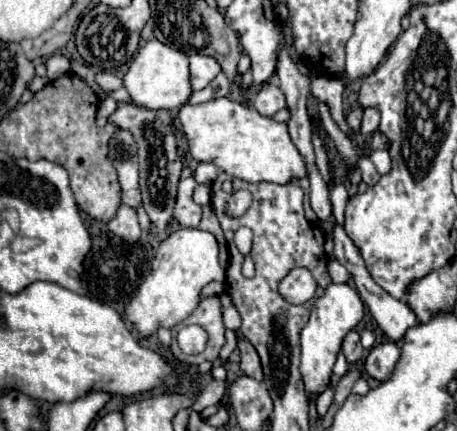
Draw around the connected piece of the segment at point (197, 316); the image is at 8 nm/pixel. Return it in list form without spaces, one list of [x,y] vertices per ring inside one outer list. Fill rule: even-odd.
[[[212,295],[212,297],[206,297],[204,303],[200,303],[194,313],[184,319],[182,323],[178,323],[176,327],[172,327],[172,353],[176,359],[184,361],[184,363],[190,363],[190,365],[200,365],[202,361],[216,361],[218,359],[218,351],[222,349],[222,345],[226,343],[226,337],[224,337],[224,321],[222,321],[222,305],[220,305],[220,297],[218,295]],[[186,325],[202,325],[206,331],[208,331],[208,347],[204,353],[200,355],[186,355],[180,351],[180,347],[176,345],[176,331],[186,327]]]

